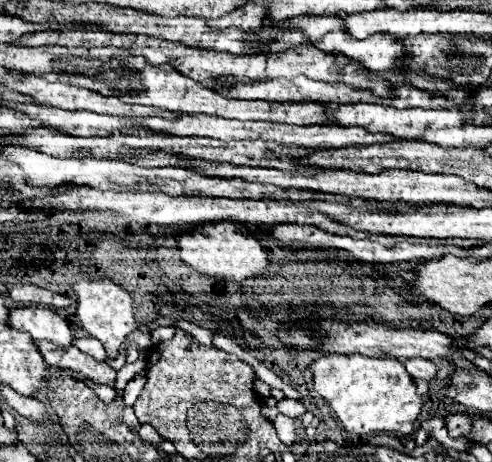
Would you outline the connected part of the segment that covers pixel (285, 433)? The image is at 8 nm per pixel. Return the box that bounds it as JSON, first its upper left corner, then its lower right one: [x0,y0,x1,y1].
[272,413,296,445]

